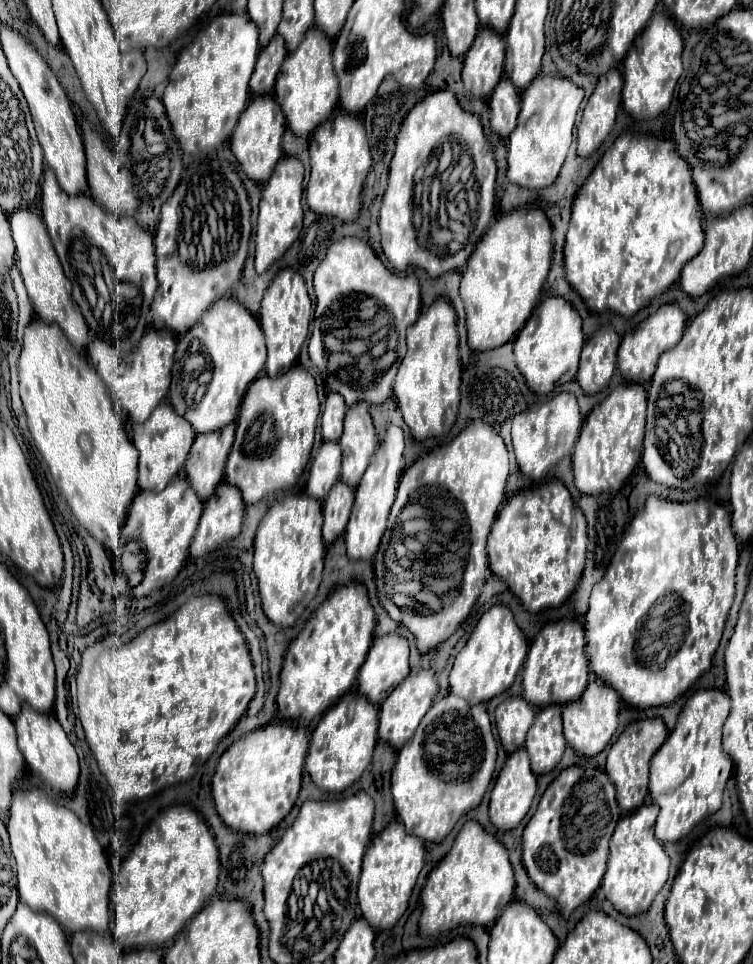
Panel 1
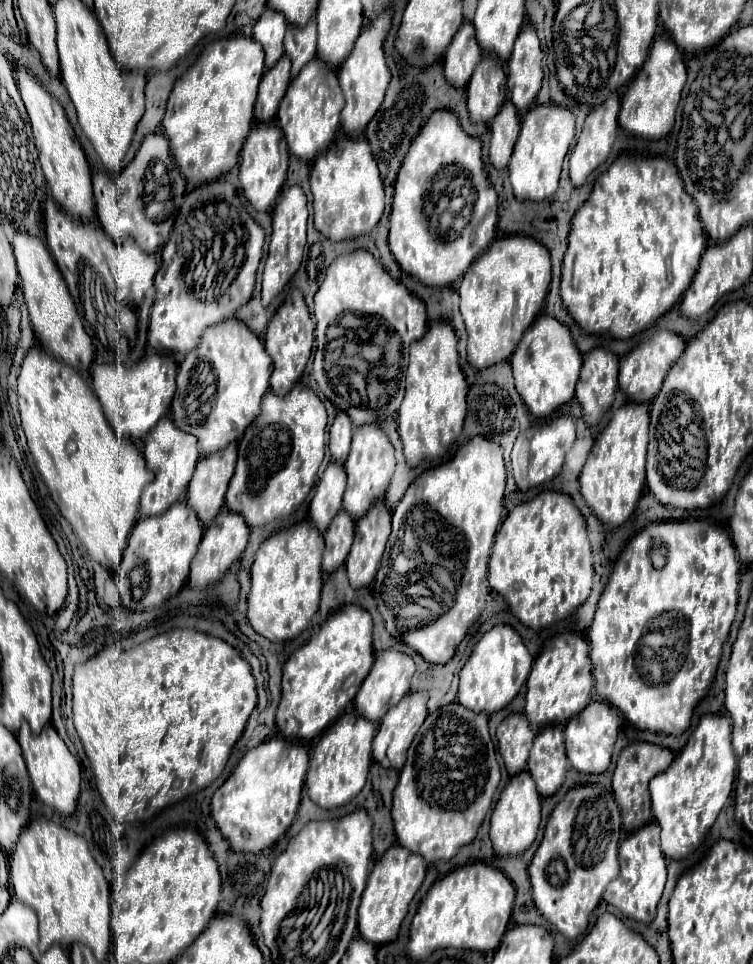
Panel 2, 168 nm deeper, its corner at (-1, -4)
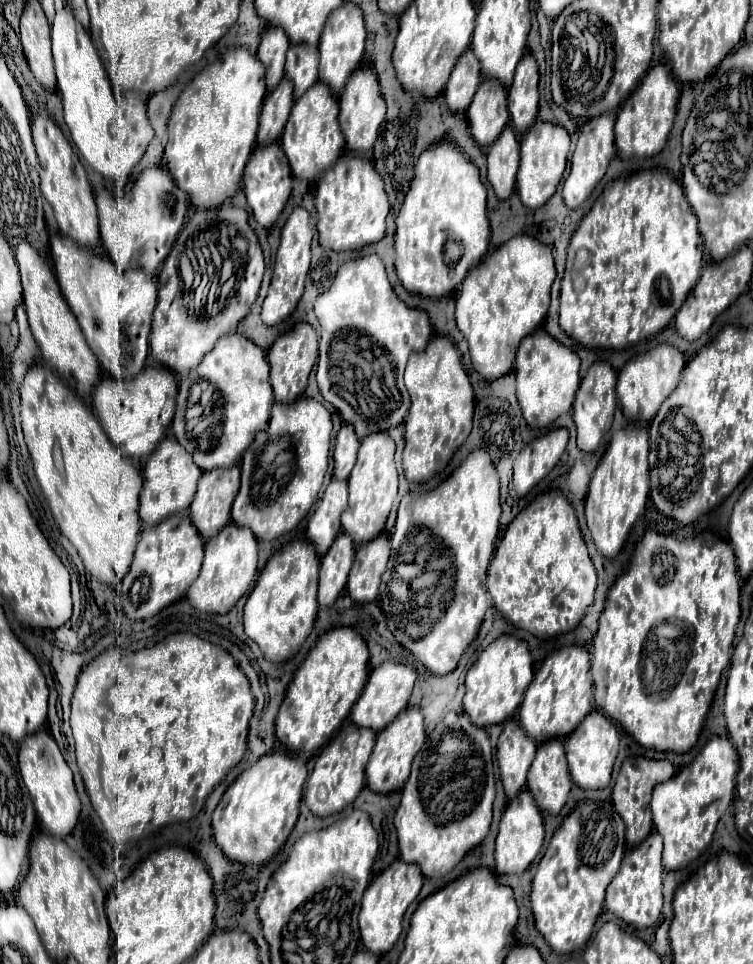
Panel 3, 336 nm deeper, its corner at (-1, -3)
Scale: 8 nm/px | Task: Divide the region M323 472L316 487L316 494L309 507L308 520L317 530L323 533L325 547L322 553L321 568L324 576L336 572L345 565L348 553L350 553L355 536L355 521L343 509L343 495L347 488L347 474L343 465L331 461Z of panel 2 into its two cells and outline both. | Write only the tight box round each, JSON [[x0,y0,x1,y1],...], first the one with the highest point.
[[308,461,347,533],[321,509,355,576]]

